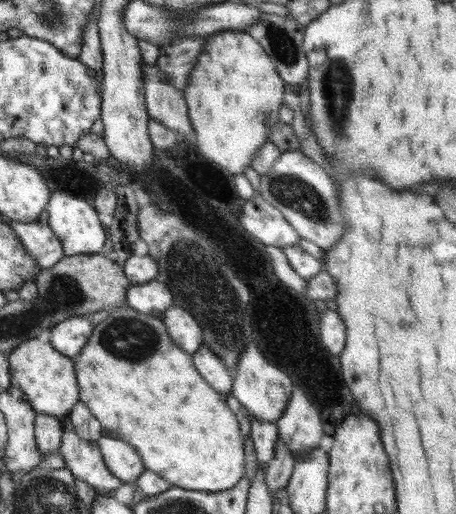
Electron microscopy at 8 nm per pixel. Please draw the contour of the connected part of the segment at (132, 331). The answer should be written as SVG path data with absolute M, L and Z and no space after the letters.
M132 308L117 309L110 313L100 324L94 327L88 342L82 348L80 354L74 359L76 366L77 382L80 384L80 400L87 405L88 410L100 421L103 434L118 438L136 448L140 454L146 469L158 473L169 480L173 486L186 490L199 490L207 493L228 490L232 488L244 476L244 439L239 431L239 422L235 414L228 408L224 399L225 394L212 390L208 382L202 380L202 376L192 366L192 356L182 352L179 346L173 343L169 337L167 328L161 317L139 313Z

